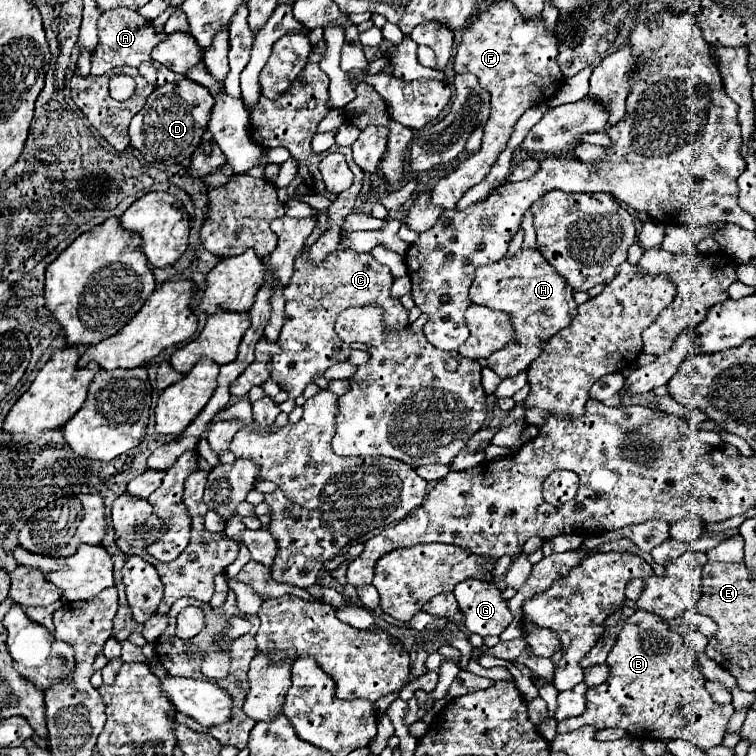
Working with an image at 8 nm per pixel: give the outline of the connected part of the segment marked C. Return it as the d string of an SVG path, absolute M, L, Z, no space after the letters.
M338 245L336 251L328 253L322 263L314 265L310 259L310 249L304 249L296 257L296 271L290 283L284 287L284 327L278 337L282 353L272 359L272 381L288 391L292 399L300 397L304 387L310 385L318 375L340 361L346 361L350 347L340 341L334 331L334 321L340 311L356 305L380 305L386 309L384 319L392 329L404 329L408 325L408 311L404 305L390 295L392 273L386 265L378 263L372 253L356 253L348 247Z

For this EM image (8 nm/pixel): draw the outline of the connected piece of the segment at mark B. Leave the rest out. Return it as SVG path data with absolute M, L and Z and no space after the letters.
M636 611L628 617L606 665L610 667L610 677L602 685L590 687L586 693L588 711L558 721L558 733L592 725L596 729L620 727L630 735L660 741L684 739L702 751L722 743L734 707L730 703L718 705L710 697L696 655L662 617L648 611Z

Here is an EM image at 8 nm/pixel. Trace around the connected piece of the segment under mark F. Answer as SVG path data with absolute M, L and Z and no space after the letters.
M498 1L476 13L462 31L462 43L454 57L456 73L474 73L478 83L490 93L492 115L484 127L484 139L478 153L468 157L448 177L432 189L432 203L444 209L454 209L460 197L480 183L494 165L500 151L504 151L516 121L522 113L542 101L550 99L564 83L564 75L556 61L558 39L544 31L544 19L524 19L510 1Z

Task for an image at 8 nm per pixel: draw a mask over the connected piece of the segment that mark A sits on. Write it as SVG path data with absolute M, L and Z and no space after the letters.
M126 7L104 11L98 21L98 33L100 33L100 41L92 55L92 71L90 71L92 75L102 75L118 65L126 65L126 63L130 67L138 67L142 61L150 61L152 49L166 37L164 33L160 33L160 35L154 33L152 21L146 21L136 11L130 11Z

